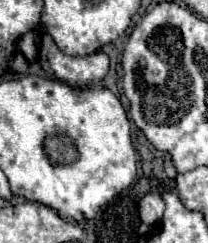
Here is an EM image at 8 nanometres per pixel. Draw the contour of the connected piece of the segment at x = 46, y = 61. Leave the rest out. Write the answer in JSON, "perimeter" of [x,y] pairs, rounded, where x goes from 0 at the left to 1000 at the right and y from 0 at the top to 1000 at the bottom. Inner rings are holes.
{"perimeter":[[[192,115],[183,255],[231,305],[317,329],[337,354],[365,362],[394,362],[433,329],[490,329],[519,296],[519,230],[500,214],[413,239],[356,239],[298,222],[260,181],[260,165],[212,132],[212,115]]]}

